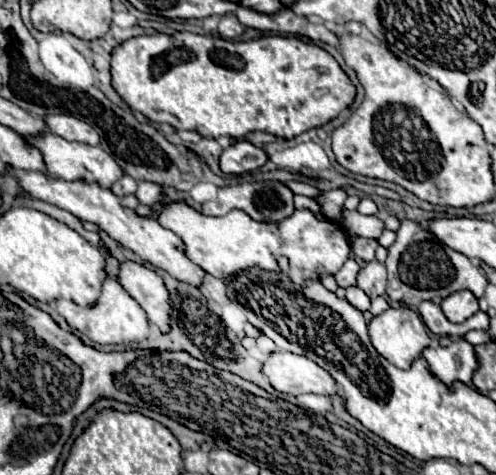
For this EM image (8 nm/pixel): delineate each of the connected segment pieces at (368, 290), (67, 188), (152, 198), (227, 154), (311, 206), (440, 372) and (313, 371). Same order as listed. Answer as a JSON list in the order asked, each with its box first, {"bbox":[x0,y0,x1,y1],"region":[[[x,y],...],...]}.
[{"bbox":[357,260,387,298],"region":[[[379,260],[363,264],[363,268],[357,274],[357,286],[369,298],[385,294],[385,280],[387,280],[387,270],[385,270],[385,264]]]},{"bbox":[7,166,203,286],"region":[[[7,166],[7,172],[33,198],[39,198],[39,200],[45,200],[49,204],[55,204],[55,206],[71,212],[79,220],[97,224],[113,240],[117,240],[125,248],[129,248],[135,254],[139,254],[151,266],[157,266],[161,270],[167,270],[173,278],[177,278],[181,282],[201,286],[203,270],[199,266],[195,266],[183,254],[183,242],[171,230],[163,228],[155,218],[151,218],[151,216],[139,216],[135,210],[125,208],[123,202],[121,202],[121,198],[115,196],[111,190],[103,190],[97,182],[83,182],[81,178],[67,182],[67,180],[61,180],[61,178],[47,176],[45,172],[27,172],[27,170],[19,170],[19,168],[13,168],[13,166]]]},{"bbox":[135,182,161,206],"region":[[[139,182],[135,196],[137,196],[137,200],[141,204],[153,206],[153,204],[157,204],[161,200],[161,186],[153,184],[153,182]]]},{"bbox":[219,140,267,174],"region":[[[237,140],[223,150],[219,166],[221,172],[225,174],[243,174],[263,166],[265,162],[267,162],[267,154],[261,148],[253,146],[247,140]]]},{"bbox":[295,196,321,214],"region":[[[295,196],[295,206],[299,210],[311,210],[313,214],[321,214],[321,204],[313,198],[307,198],[307,196]]]},{"bbox":[423,338,477,386],"region":[[[463,338],[449,346],[427,346],[423,350],[423,358],[429,362],[431,372],[447,386],[451,386],[453,380],[471,384],[471,376],[477,368],[475,350]]]},{"bbox":[263,350,335,394],"region":[[[275,350],[263,362],[263,374],[277,392],[285,394],[335,394],[335,380],[313,360]]]}]

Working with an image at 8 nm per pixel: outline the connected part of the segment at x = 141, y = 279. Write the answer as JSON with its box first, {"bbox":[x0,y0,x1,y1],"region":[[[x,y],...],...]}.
{"bbox":[117,260,171,332],"region":[[[121,260],[117,278],[119,278],[119,284],[141,304],[149,320],[159,324],[161,332],[167,332],[169,312],[171,312],[169,292],[163,280],[155,274],[155,270],[133,260]]]}

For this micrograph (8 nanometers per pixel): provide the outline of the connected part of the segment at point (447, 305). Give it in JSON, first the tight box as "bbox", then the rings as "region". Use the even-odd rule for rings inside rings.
{"bbox":[441,290,479,322],"region":[[[459,290],[455,294],[449,294],[441,302],[441,308],[451,322],[465,322],[469,316],[473,316],[479,310],[479,304],[469,290]]]}

